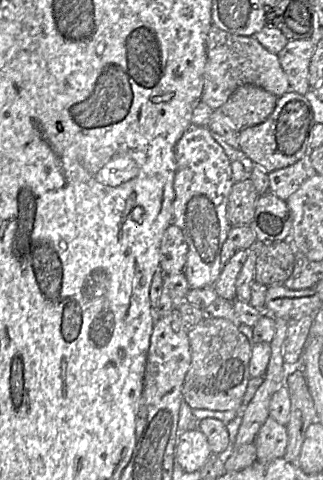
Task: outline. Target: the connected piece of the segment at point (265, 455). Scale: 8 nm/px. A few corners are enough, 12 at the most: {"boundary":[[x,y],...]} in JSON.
{"boundary":[[269,416],[253,443],[257,462],[282,458],[287,428]]}

